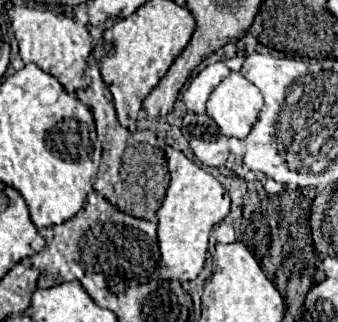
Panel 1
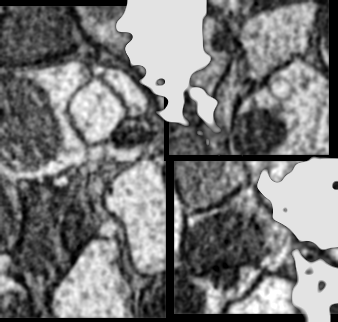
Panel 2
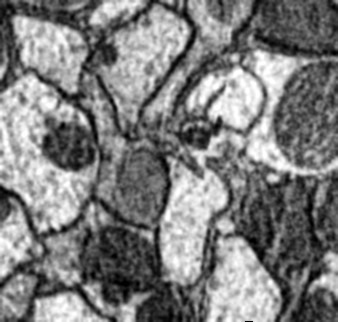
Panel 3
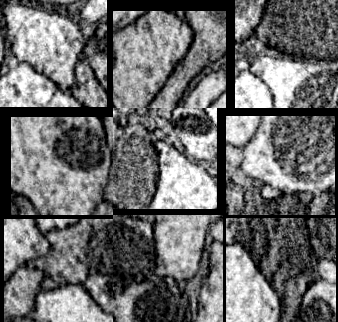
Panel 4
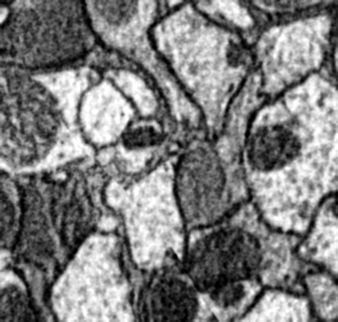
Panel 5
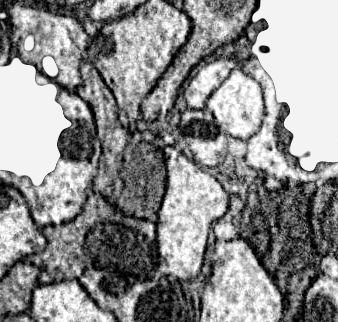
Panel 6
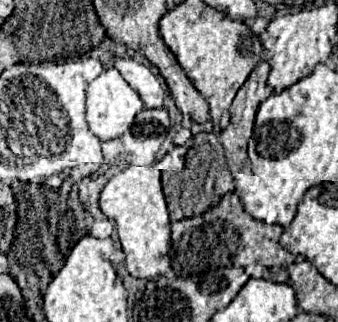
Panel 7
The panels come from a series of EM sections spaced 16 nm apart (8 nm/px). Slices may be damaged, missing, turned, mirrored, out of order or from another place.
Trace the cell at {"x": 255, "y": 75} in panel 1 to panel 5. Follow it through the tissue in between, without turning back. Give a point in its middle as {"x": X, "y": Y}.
{"x": 17, "y": 106}

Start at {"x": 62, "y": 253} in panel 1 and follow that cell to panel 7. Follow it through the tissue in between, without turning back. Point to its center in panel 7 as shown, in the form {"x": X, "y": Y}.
{"x": 225, "y": 236}

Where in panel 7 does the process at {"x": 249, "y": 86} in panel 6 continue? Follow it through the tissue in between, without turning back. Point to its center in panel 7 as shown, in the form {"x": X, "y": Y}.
{"x": 110, "y": 105}

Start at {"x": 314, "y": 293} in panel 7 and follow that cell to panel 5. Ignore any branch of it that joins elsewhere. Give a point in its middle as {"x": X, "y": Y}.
{"x": 331, "y": 304}

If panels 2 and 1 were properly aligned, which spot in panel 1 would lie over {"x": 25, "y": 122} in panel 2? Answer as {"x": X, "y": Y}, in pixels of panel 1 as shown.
{"x": 307, "y": 116}

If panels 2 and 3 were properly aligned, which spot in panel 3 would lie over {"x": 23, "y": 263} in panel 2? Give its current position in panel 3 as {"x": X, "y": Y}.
{"x": 310, "y": 261}

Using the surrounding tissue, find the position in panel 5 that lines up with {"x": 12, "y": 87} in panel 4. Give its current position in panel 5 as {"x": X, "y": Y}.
{"x": 324, "y": 96}

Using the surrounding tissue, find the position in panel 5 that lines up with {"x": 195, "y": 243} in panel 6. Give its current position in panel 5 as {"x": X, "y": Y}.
{"x": 137, "y": 235}

